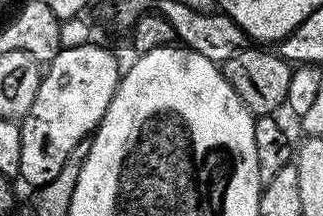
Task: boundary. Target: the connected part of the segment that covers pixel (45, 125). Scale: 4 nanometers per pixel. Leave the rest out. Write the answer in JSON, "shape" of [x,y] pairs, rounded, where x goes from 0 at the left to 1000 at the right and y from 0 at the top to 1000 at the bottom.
{"shape":[[[300,204],[189,227],[149,292],[130,347],[124,407],[111,426],[111,463],[99,463],[99,500],[87,500],[87,519],[62,556],[68,644],[56,806],[93,856],[93,870],[133,861],[149,852],[149,833],[167,829],[211,741],[223,685],[235,685],[235,667],[269,653],[272,630],[288,625],[307,565],[334,519],[334,481],[347,481],[347,444],[365,417],[368,375],[372,306],[365,324],[362,259]]]}

